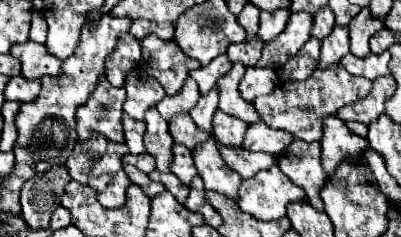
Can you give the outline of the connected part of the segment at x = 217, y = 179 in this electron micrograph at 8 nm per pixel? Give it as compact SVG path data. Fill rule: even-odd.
M209 137L205 143L201 143L193 151L193 159L199 171L199 177L205 183L205 189L223 193L231 199L239 197L239 187L241 187L241 175L235 173L221 157L217 141Z

